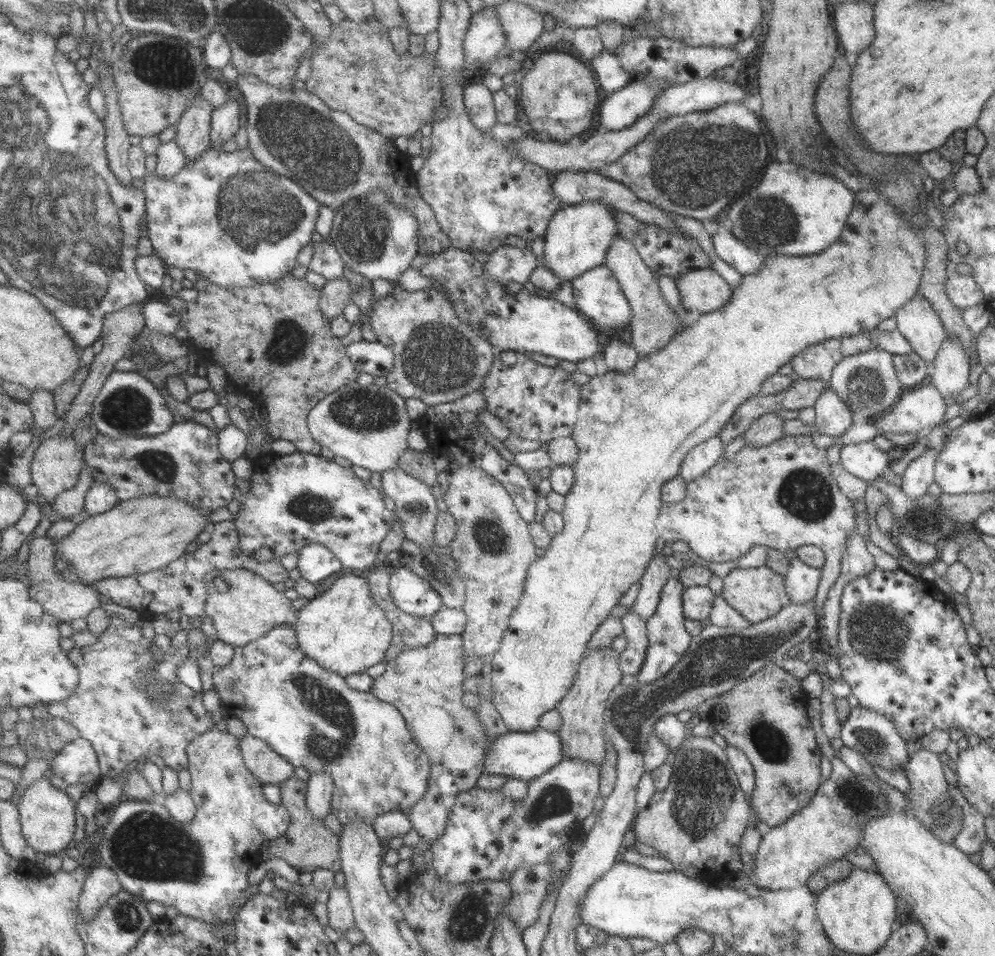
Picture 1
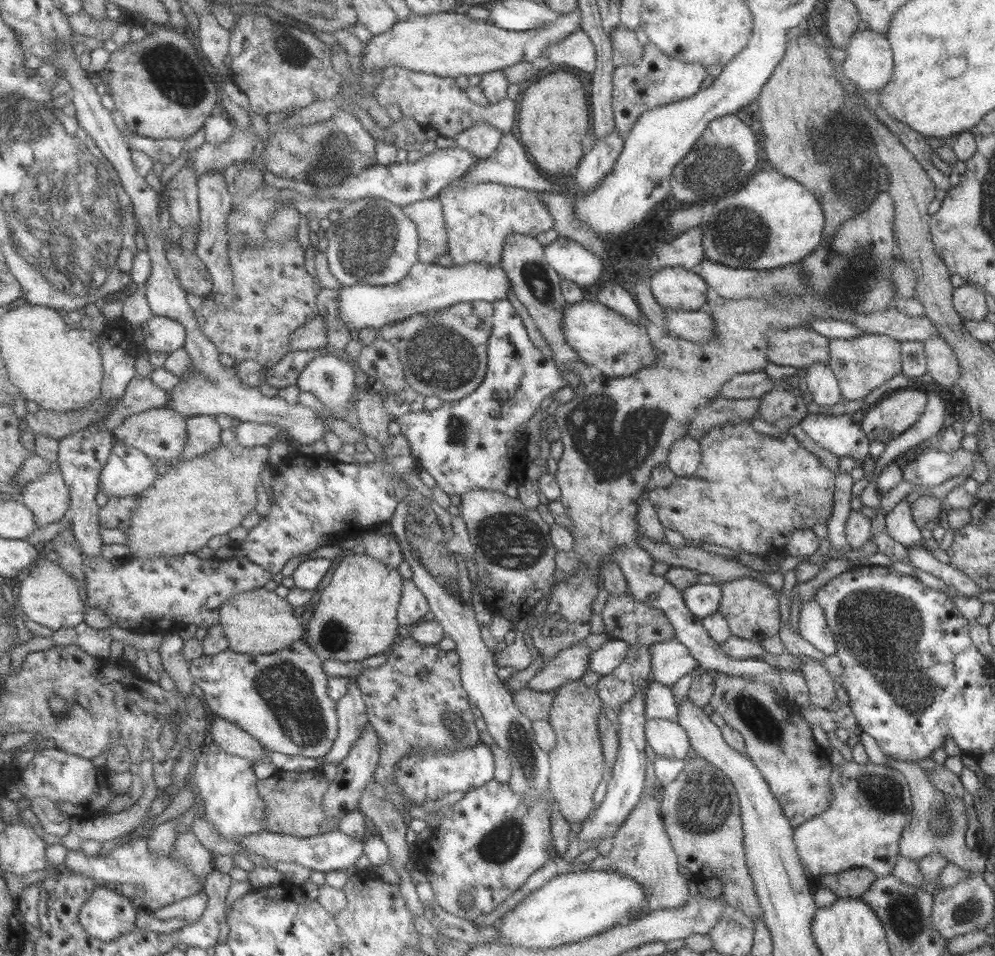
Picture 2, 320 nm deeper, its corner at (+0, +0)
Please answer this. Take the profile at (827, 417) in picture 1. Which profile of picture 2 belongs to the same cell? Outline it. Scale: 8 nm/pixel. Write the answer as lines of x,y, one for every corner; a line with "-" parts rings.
814,362
800,374
806,382
812,401
818,404
821,410
824,406
831,406
843,399
829,363

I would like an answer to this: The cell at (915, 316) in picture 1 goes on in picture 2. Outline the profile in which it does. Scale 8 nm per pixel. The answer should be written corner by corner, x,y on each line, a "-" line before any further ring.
939,335
932,336
923,342
926,354
926,373
942,386
953,386
958,382
961,367
952,348

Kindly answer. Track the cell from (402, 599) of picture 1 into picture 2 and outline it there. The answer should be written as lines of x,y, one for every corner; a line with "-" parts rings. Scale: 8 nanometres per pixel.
403,580
397,623
409,628
426,618
429,618
429,609
424,593
413,584
413,581

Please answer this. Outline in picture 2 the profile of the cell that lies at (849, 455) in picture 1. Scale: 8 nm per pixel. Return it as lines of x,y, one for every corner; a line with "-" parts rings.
820,411
817,414
807,414
798,424
798,429
805,432
815,444
838,458
846,456
859,464
868,455
870,440
863,434
856,417
828,416

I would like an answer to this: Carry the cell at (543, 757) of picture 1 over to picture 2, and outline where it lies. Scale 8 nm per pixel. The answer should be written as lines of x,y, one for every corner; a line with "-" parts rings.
477,744
467,750
459,752
411,752
409,756
403,756
403,760
396,763
392,782
400,788
402,796
408,798
411,805
427,808
431,802
442,798
443,795
455,790
465,792
471,787
483,786
494,778
494,763
491,749
485,744

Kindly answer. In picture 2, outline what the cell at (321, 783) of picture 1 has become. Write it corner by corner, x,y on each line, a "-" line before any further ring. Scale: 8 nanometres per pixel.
349,677
349,691
337,703
340,731
332,751
322,759
324,763
335,766
341,764
370,723
368,708
357,680
358,678

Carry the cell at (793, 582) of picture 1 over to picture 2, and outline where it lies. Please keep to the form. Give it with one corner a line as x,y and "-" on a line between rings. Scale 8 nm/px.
810,598
799,610
798,634
823,655
835,655
837,646
827,627
823,610
814,598

